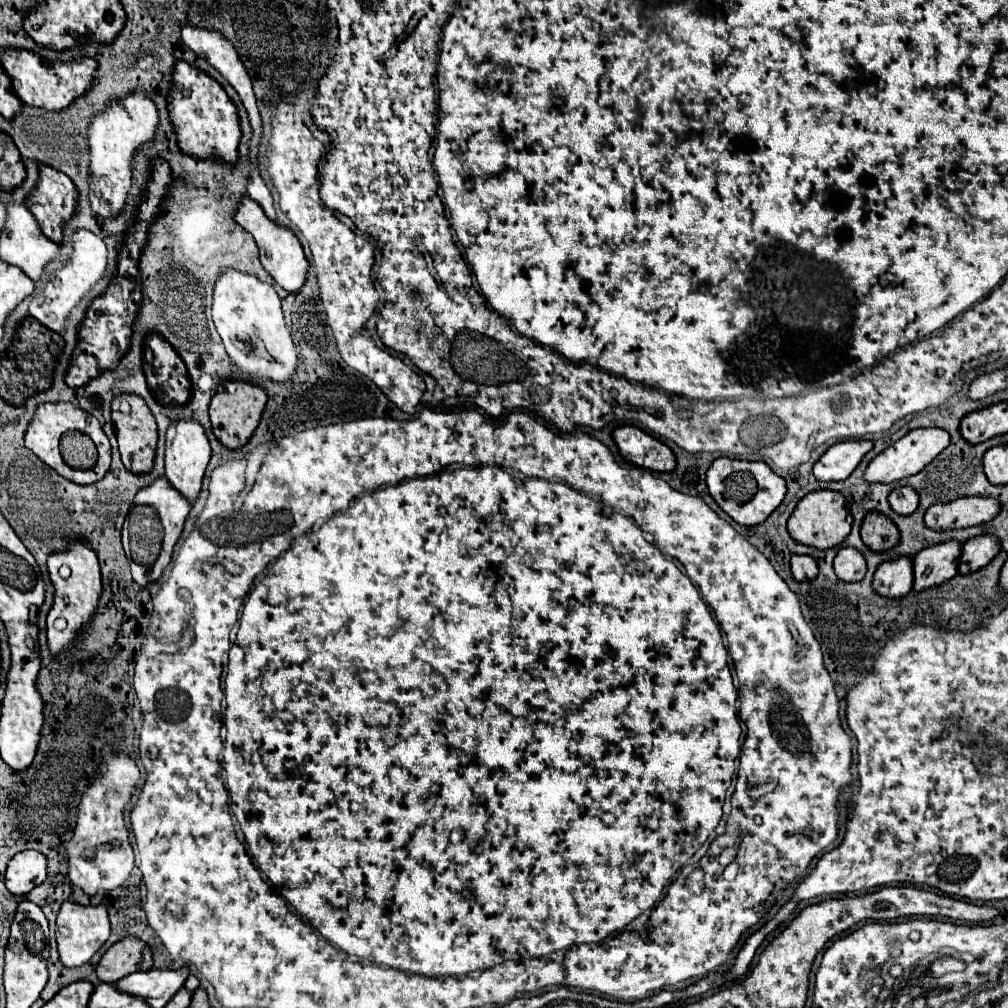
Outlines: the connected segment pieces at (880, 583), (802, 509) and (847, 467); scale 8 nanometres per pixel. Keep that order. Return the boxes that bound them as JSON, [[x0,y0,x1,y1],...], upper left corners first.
[[873,557,913,597],[787,489,853,549],[813,439,873,481]]

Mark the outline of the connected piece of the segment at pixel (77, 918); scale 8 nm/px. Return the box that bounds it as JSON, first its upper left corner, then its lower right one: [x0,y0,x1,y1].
[57,903,111,967]

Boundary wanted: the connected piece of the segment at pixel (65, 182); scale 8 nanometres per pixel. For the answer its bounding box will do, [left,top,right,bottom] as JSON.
[25,165,77,243]

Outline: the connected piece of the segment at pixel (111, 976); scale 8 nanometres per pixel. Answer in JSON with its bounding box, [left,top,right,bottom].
[97,937,153,983]

